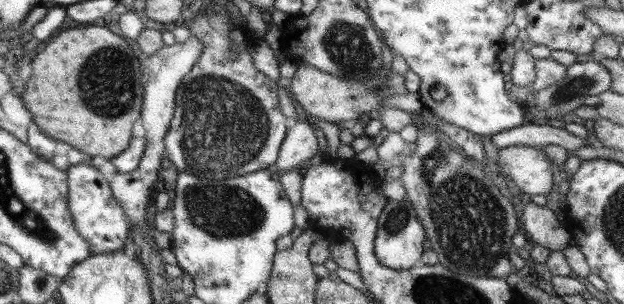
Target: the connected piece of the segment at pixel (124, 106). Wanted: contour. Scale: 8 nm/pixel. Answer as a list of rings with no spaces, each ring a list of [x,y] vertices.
[[[94,25],[64,31],[44,47],[32,60],[32,75],[21,97],[39,129],[91,157],[111,160],[127,150],[134,138],[132,125],[141,117],[144,85],[141,64],[128,42]]]

